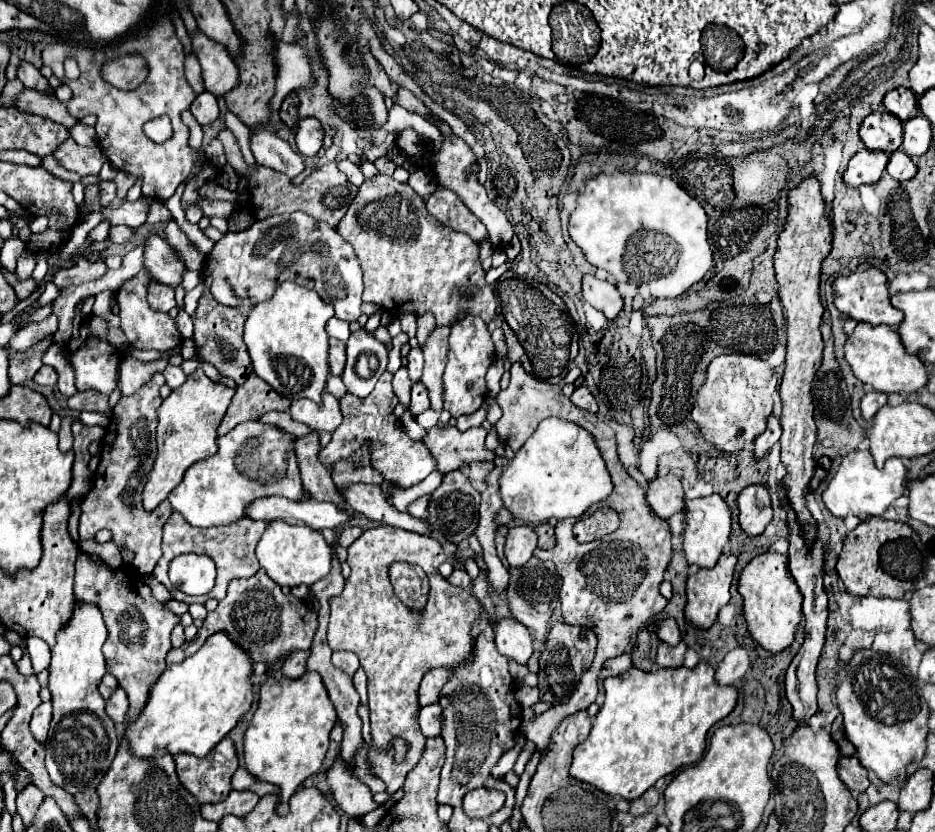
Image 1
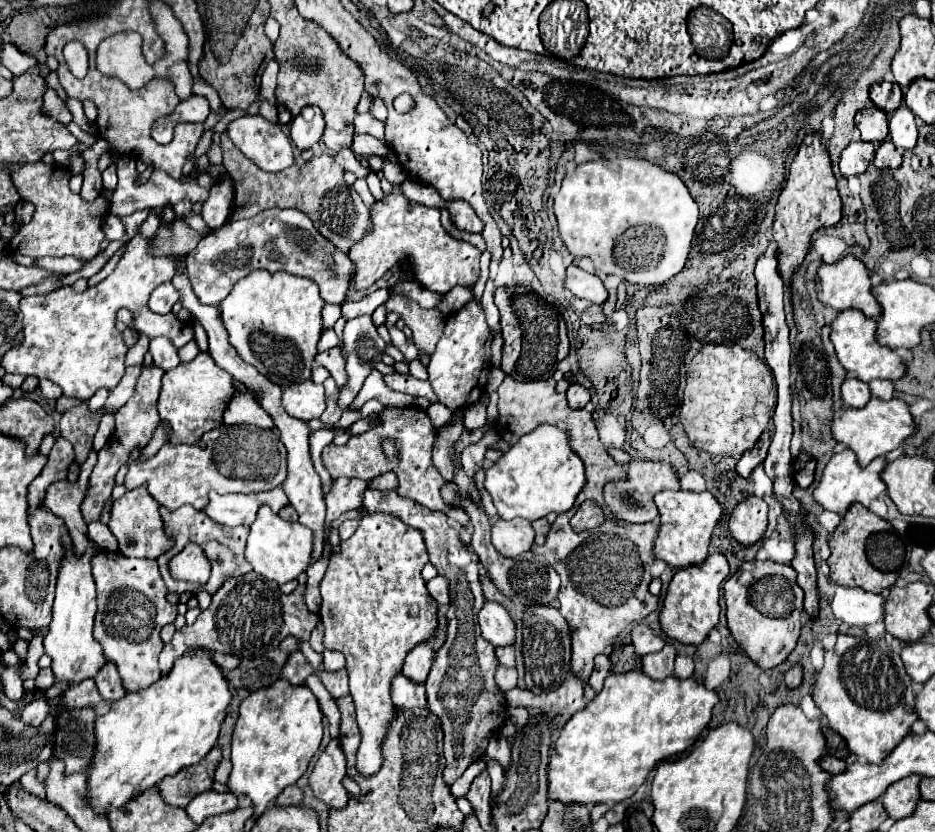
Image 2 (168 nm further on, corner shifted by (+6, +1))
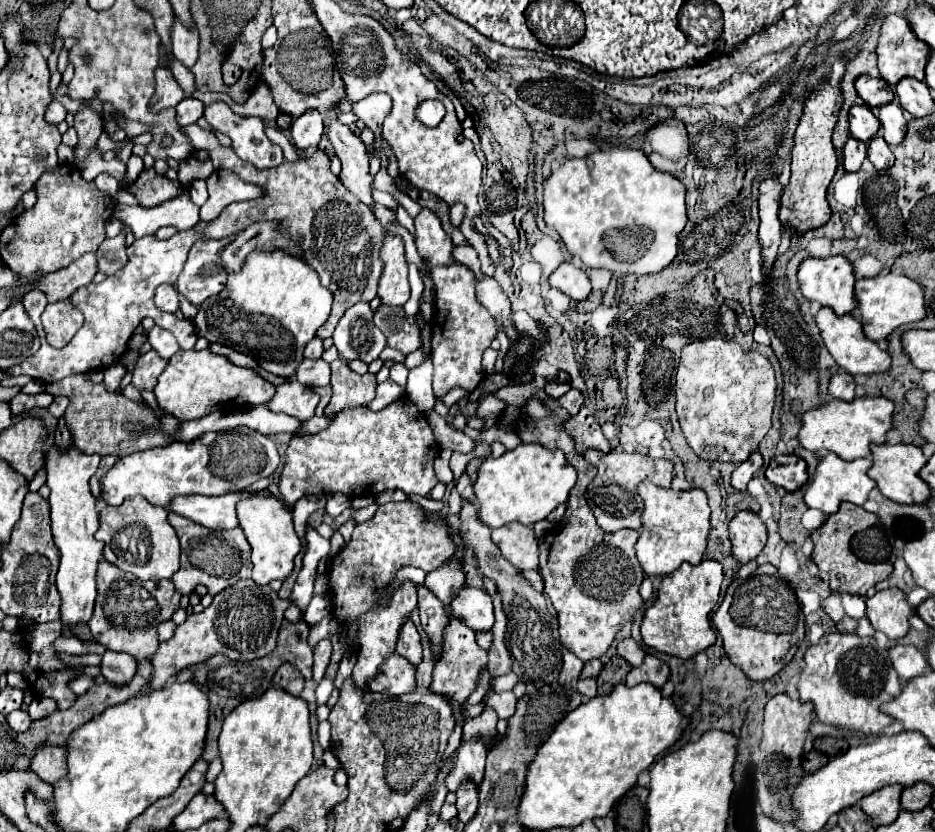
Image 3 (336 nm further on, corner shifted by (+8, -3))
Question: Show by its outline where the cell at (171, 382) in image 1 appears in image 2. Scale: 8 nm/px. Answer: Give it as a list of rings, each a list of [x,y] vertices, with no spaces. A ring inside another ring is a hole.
[[[154,340],[150,342],[150,354],[154,358],[154,364],[158,364],[162,370],[172,370],[180,364],[178,350],[170,340]]]

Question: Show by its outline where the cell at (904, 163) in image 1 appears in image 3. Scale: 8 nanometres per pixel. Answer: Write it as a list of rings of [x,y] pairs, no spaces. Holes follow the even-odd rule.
[[[876,136],[868,142],[868,160],[876,170],[886,170],[894,164],[894,154],[882,136]]]

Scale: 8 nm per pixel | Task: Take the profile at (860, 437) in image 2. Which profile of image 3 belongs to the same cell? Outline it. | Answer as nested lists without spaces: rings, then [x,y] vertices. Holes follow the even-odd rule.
[[[864,396],[852,402],[830,400],[818,410],[810,410],[804,414],[798,440],[806,450],[812,452],[828,450],[838,454],[842,460],[852,462],[868,456],[870,444],[884,444],[888,440],[886,436],[892,430],[892,412],[894,412],[894,404],[886,398]]]

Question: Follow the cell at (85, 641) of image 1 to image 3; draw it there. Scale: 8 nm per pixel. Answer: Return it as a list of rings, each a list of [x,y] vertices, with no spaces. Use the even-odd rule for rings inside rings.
[[[50,448],[46,454],[46,470],[48,470],[48,488],[50,488],[50,520],[52,520],[52,536],[54,544],[60,550],[60,568],[56,574],[56,588],[60,592],[60,620],[64,624],[64,634],[70,636],[72,628],[78,624],[86,624],[94,612],[96,600],[96,568],[102,560],[104,544],[96,542],[94,532],[98,528],[98,510],[96,498],[90,492],[90,478],[96,474],[100,466],[98,454],[80,454],[78,448],[70,448],[68,452],[60,452],[58,448]]]

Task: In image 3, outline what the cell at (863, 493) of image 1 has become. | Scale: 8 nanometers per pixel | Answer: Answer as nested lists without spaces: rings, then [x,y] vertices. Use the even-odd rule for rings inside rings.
[[[826,454],[816,468],[812,484],[806,488],[806,494],[804,494],[806,506],[818,508],[828,516],[834,514],[840,508],[840,502],[852,502],[856,506],[864,506],[870,492],[876,488],[876,482],[868,476],[870,466],[872,466],[872,456],[860,458],[860,460],[854,460],[854,462],[846,462],[836,454]]]

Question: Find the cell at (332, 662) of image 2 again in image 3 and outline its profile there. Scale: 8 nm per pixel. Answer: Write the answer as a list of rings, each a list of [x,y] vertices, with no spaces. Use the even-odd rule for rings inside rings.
[[[324,678],[324,680],[318,684],[318,688],[316,688],[316,700],[318,700],[318,704],[326,704],[328,698],[330,698],[330,694],[332,694],[332,690],[334,690],[332,680],[330,680],[330,678]]]

